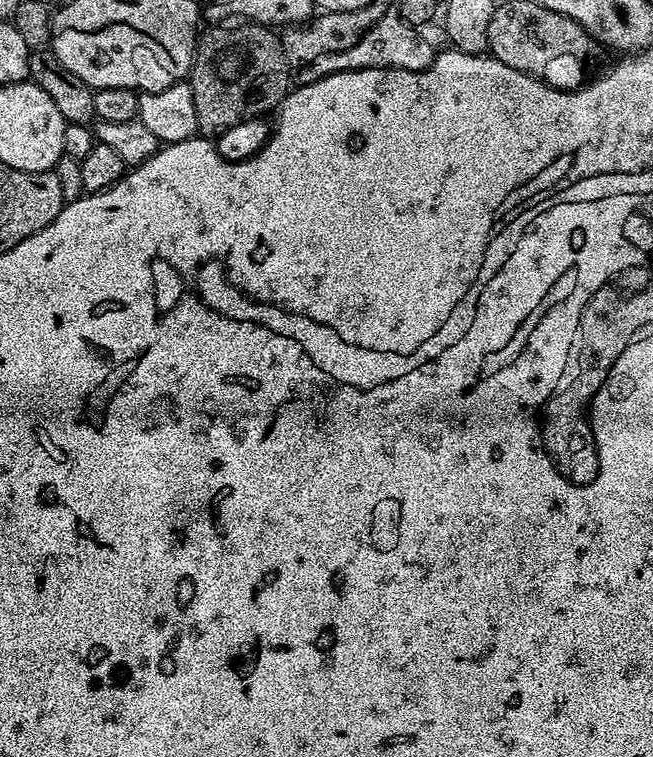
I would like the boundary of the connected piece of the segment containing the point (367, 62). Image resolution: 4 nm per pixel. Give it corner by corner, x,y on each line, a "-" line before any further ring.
398,6
391,7
382,18
376,20
375,24
364,33
358,43
349,50
339,51
336,54
322,55
310,64
303,64
298,69
297,83
309,84
320,78
328,77
330,74
353,72
356,69
364,68
398,68
404,70
426,69
435,60
435,47
422,36
419,29
408,24
400,17

